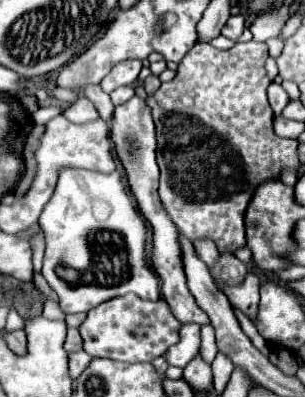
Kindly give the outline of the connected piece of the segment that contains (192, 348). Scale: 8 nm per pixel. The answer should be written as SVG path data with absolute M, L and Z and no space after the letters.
M187 324L181 326L181 340L179 344L171 346L171 350L167 352L167 362L171 366L179 366L185 368L195 356L199 356L199 346L201 346L201 336L199 336L199 326L195 324Z

